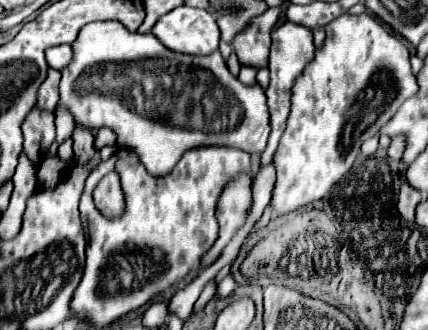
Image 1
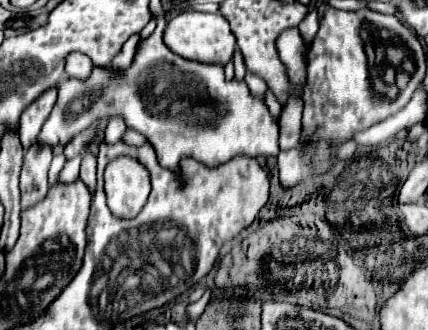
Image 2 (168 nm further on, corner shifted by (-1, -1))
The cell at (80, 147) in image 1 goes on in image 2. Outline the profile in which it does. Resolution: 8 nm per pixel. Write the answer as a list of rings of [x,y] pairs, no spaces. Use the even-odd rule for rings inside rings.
[[[85,150],[83,152],[83,160],[81,160],[81,180],[89,186],[89,190],[93,192],[95,188],[95,166],[97,166],[97,160],[95,160],[95,154]]]

